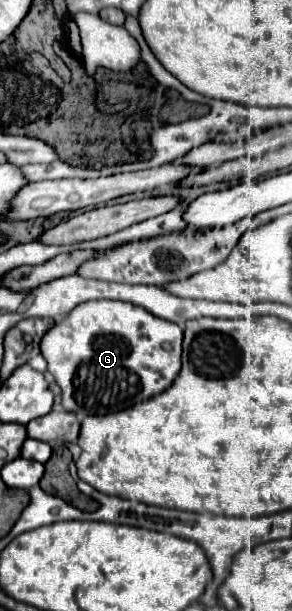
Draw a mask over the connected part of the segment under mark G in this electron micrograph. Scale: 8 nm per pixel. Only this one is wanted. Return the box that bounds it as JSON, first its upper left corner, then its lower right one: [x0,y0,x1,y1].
[42,300,182,416]

